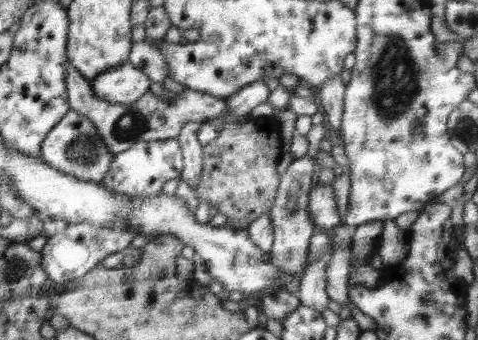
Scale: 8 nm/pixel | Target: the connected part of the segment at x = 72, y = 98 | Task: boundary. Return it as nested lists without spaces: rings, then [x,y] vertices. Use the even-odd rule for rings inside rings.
[[[67,63],[67,73],[65,73],[65,82],[67,82],[68,91],[68,105],[70,110],[75,111],[81,115],[85,115],[87,119],[93,121],[97,133],[101,135],[103,143],[109,147],[109,153],[113,156],[125,151],[129,146],[135,142],[150,142],[155,140],[164,140],[169,138],[177,138],[181,133],[181,128],[187,122],[205,122],[215,117],[223,117],[228,113],[228,106],[223,98],[214,97],[212,94],[205,94],[192,89],[184,89],[178,93],[179,99],[171,101],[171,103],[164,101],[161,97],[153,95],[151,91],[143,95],[135,104],[115,104],[102,101],[98,99],[91,88],[91,81],[85,79],[71,63]]]

